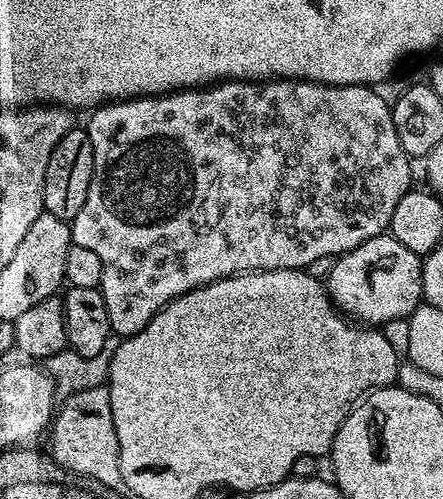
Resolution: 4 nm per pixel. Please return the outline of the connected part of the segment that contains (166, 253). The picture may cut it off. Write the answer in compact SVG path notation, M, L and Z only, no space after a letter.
M267 80L265 82L220 82L209 88L187 88L175 90L169 94L155 94L141 98L124 98L107 102L95 109L89 115L90 123L84 126L86 135L90 137L92 144L92 156L94 157L94 171L92 172L92 184L88 184L88 200L84 200L84 208L76 212L76 216L69 223L70 237L73 245L80 248L88 248L96 252L104 264L104 276L102 277L101 291L104 296L104 304L108 308L108 324L111 331L117 334L119 339L130 338L136 332L140 332L164 307L182 294L195 290L197 286L207 286L221 278L231 278L234 274L248 274L252 270L301 270L310 268L313 262L321 258L333 259L335 256L347 254L349 250L356 249L360 244L372 240L376 236L387 233L392 220L392 212L396 212L396 204L400 204L400 196L404 196L411 190L410 165L412 159L409 154L400 148L400 136L396 136L396 124L394 123L394 112L391 103L385 102L369 86L329 86L323 82L303 82L301 80Z

